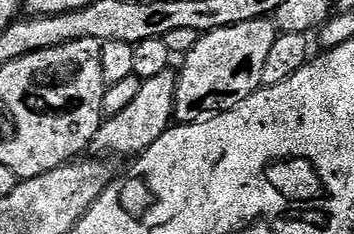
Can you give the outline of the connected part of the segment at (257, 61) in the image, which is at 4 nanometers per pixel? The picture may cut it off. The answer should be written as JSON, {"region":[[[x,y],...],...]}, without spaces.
{"region":[[[271,18],[251,19],[238,25],[230,25],[226,29],[209,31],[201,34],[198,45],[183,56],[184,68],[179,68],[176,85],[176,113],[177,124],[201,123],[202,120],[214,115],[221,115],[223,111],[234,109],[242,105],[251,95],[262,86],[262,69],[266,69],[266,56],[270,54],[270,45],[274,45],[278,28]]]}

